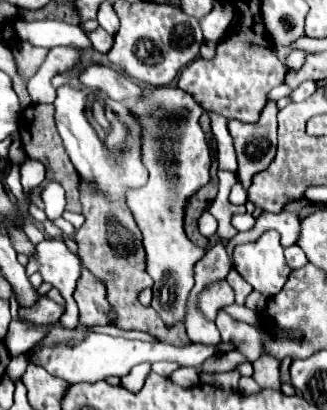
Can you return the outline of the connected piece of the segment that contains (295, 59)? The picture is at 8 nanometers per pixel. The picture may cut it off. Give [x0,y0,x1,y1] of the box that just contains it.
[286,50,308,70]

